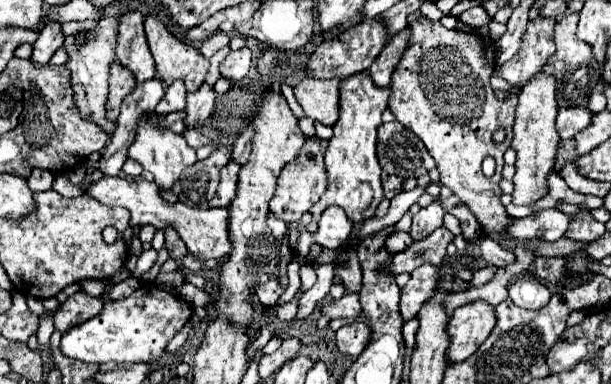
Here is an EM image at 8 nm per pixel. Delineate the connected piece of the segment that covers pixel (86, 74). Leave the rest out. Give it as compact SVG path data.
M101 19L99 25L95 29L91 29L87 33L87 43L79 49L73 51L73 37L65 37L65 47L69 51L69 61L65 63L71 69L71 81L73 81L73 91L75 91L75 101L77 101L77 109L81 115L89 115L93 121L97 121L97 125L101 125L109 135L113 135L115 123L109 125L109 121L105 121L105 97L107 97L107 81L109 81L109 65L113 61L113 41L117 41L117 19Z

